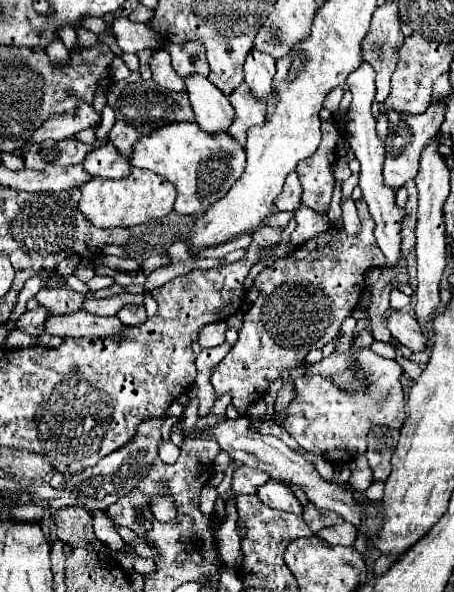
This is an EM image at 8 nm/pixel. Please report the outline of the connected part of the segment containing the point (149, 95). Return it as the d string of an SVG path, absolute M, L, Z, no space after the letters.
M140 79L136 83L128 83L114 103L114 113L116 113L116 123L110 129L108 137L110 137L110 143L114 143L118 151L122 151L124 157L132 155L134 145L142 137L150 135L154 129L176 123L176 121L194 121L194 111L192 111L188 93L186 91L180 91L180 93L168 91L152 79L150 81Z

